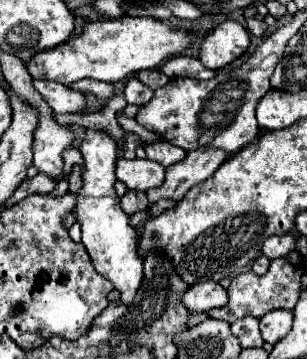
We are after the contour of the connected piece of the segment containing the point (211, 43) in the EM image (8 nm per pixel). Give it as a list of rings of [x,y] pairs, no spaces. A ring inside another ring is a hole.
[[[226,20],[206,34],[200,46],[200,62],[210,70],[218,70],[242,56],[248,46],[250,36],[244,26],[234,20]]]

